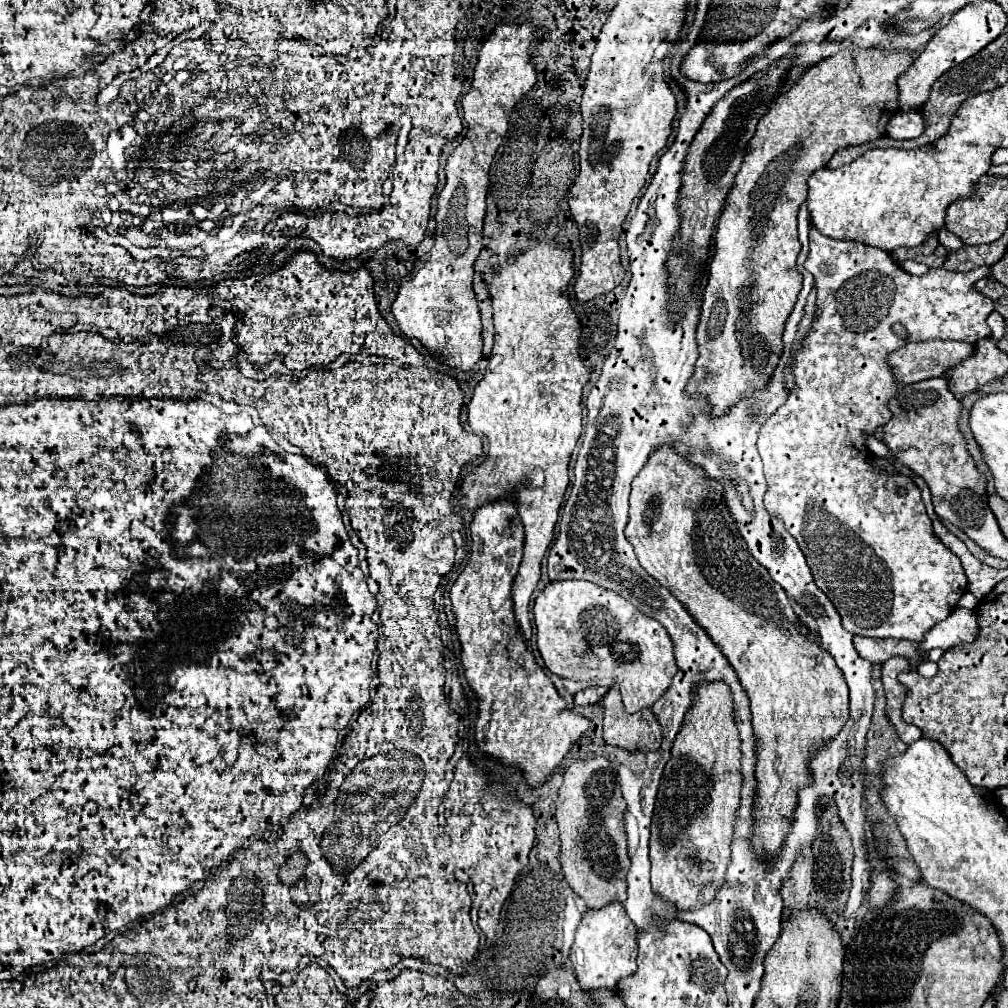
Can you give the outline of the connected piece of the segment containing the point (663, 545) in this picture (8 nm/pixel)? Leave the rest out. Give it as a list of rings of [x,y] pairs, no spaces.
[[[669,447],[657,451],[641,473],[635,477],[629,495],[629,523],[625,535],[635,547],[641,567],[661,583],[687,613],[705,629],[713,643],[723,651],[741,679],[753,715],[755,737],[759,739],[757,759],[757,801],[755,801],[755,835],[753,845],[759,853],[775,855],[791,825],[791,813],[797,805],[797,791],[811,781],[811,749],[833,739],[847,721],[849,691],[847,683],[827,651],[815,641],[815,633],[799,621],[795,605],[787,599],[783,587],[775,583],[767,569],[755,563],[743,537],[737,533],[733,517],[721,501],[723,485],[707,479],[699,467],[691,467]]]

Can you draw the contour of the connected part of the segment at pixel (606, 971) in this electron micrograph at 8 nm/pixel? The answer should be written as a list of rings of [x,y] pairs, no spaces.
[[[609,903],[601,909],[585,911],[571,947],[571,963],[583,989],[615,987],[621,979],[635,973],[637,963],[637,927],[627,919],[621,903]]]

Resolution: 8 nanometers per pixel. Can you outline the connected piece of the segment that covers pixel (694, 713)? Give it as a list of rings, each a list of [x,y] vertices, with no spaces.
[[[703,683],[695,691],[693,709],[687,711],[683,729],[673,741],[671,759],[665,767],[653,823],[651,823],[651,883],[657,895],[669,899],[679,909],[697,909],[715,897],[715,891],[723,885],[727,863],[731,857],[731,837],[735,811],[739,807],[741,789],[741,751],[739,735],[731,719],[731,693],[725,683]]]

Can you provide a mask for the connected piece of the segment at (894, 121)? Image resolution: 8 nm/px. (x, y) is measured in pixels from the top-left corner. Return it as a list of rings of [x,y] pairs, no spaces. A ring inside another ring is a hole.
[[[907,111],[897,113],[891,117],[891,123],[887,123],[885,131],[891,139],[915,139],[923,133],[925,121],[919,115],[919,111]]]

